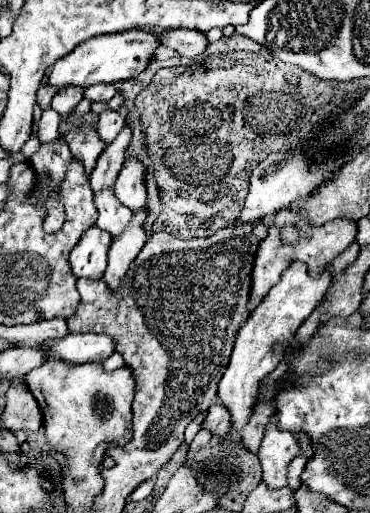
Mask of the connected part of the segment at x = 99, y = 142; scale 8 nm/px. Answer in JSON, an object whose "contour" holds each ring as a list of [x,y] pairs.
{"contour":[[[78,126],[70,132],[62,134],[62,138],[68,142],[74,158],[80,158],[80,162],[86,168],[86,174],[90,174],[96,166],[98,156],[106,148],[106,142],[98,136],[98,132],[92,126]]]}

